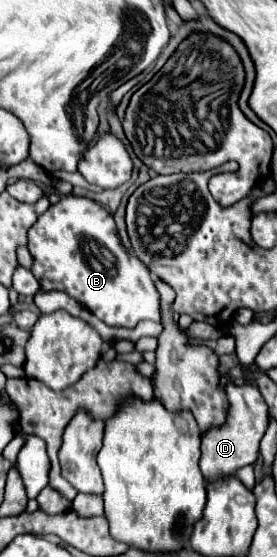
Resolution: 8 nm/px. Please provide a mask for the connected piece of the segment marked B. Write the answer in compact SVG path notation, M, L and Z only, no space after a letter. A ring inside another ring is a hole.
M70 194L60 198L60 202L52 204L28 230L28 250L34 258L32 274L40 282L42 290L66 292L108 326L134 328L140 320L161 322L160 296L154 288L154 278L150 276L146 266L122 246L112 214L108 214L94 200Z

